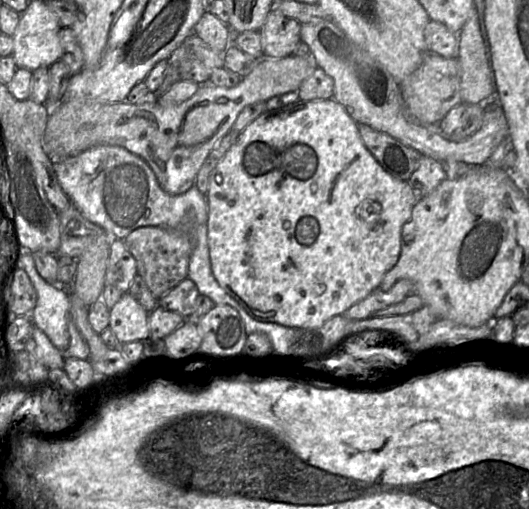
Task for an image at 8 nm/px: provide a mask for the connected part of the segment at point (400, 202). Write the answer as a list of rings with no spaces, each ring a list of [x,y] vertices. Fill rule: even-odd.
[[[333,98],[297,101],[275,111],[266,111],[239,134],[237,141],[218,162],[209,178],[207,241],[212,273],[219,285],[254,319],[273,322],[297,330],[314,329],[344,313],[379,288],[384,275],[397,263],[401,232],[409,220],[419,195],[409,184],[388,174],[365,147],[358,124]]]

